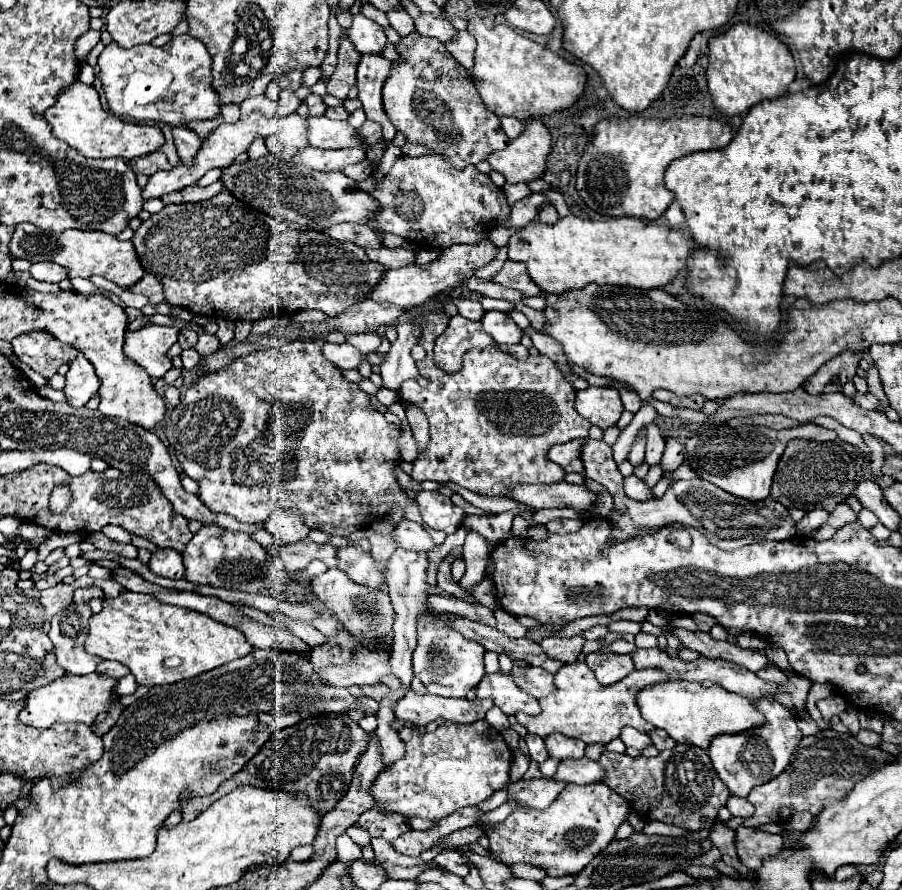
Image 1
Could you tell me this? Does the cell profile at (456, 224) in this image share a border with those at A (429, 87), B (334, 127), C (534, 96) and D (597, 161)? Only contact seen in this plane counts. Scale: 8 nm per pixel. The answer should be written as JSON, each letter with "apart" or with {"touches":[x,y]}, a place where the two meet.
{"A":{"touches":[453,163]},"B":"apart","C":"apart","D":"apart"}

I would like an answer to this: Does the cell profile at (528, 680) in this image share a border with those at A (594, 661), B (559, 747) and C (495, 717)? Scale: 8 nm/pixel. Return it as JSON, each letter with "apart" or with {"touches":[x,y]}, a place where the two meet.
{"A":"apart","B":"apart","C":"apart"}

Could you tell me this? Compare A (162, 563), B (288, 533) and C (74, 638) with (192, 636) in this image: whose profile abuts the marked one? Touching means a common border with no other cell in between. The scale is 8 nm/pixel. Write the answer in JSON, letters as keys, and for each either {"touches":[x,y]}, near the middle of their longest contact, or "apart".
{"A":"apart","B":"apart","C":{"touches":[85,639]}}

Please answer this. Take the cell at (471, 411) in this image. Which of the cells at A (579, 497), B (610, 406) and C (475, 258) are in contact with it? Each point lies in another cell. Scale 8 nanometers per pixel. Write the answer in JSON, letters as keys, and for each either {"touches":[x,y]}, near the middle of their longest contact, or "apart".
{"A":{"touches":[530,483]},"B":{"touches":[577,411]},"C":{"touches":[429,301]}}

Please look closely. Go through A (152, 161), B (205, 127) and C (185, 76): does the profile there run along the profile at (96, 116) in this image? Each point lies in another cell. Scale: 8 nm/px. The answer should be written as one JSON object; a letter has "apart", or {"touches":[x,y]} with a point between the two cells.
{"A":{"touches":[144,154]},"B":"apart","C":{"touches":[124,118]}}

